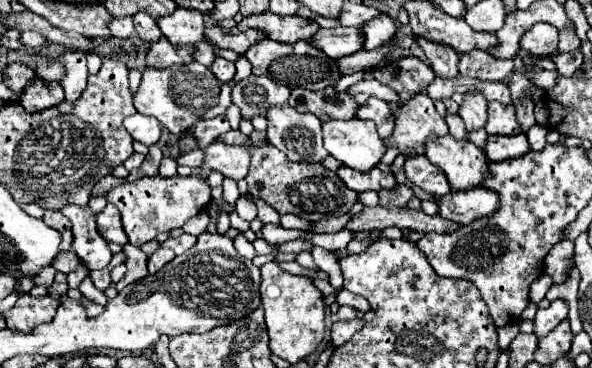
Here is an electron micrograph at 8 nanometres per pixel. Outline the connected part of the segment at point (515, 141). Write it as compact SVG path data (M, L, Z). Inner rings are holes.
M488 135L484 145L484 155L488 161L504 161L508 157L522 157L530 149L526 135L512 135L512 137L500 137L500 135Z

